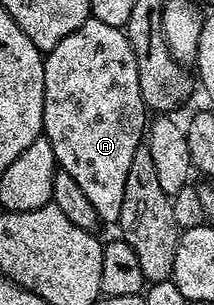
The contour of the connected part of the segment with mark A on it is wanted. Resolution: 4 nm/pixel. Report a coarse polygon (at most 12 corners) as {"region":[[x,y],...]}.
{"region":[[85,20],[44,57],[43,136],[117,224],[147,109],[128,35]]}

